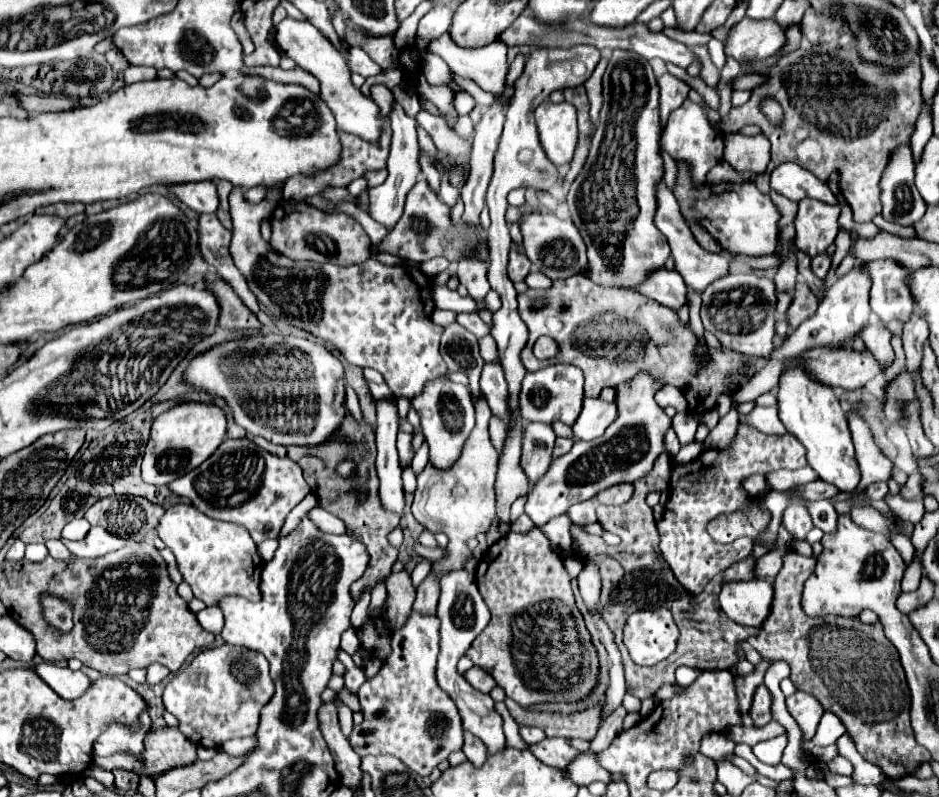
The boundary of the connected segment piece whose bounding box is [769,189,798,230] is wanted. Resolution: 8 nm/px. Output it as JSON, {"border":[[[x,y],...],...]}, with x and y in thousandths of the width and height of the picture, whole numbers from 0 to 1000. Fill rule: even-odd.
{"border":[[[822,237],[819,245],[832,269],[830,276],[830,287],[832,289],[835,284],[846,279],[850,263],[850,255],[839,251],[839,248],[824,241]]]}

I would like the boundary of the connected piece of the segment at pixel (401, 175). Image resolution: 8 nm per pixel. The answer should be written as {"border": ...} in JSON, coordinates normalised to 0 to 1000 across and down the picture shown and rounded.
{"border":[[[420,125],[417,138],[413,143],[415,148],[415,158],[417,158],[417,183],[415,183],[415,196],[413,196],[413,223],[409,231],[394,236],[392,238],[392,269],[405,279],[407,284],[411,284],[413,291],[417,291],[420,281],[426,276],[428,263],[430,263],[430,248],[435,243],[435,238],[443,231],[443,226],[447,223],[447,183],[445,183],[445,168],[443,168],[443,151],[437,148],[430,136]]]}

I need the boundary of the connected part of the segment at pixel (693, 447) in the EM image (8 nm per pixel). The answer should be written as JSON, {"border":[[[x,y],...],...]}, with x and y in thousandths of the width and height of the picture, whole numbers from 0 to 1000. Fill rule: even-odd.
{"border":[[[737,555],[737,557],[733,557],[733,560],[726,560],[724,567],[716,575],[716,580],[718,580],[718,582],[731,582],[731,580],[741,577],[748,567],[750,567],[750,557]]]}

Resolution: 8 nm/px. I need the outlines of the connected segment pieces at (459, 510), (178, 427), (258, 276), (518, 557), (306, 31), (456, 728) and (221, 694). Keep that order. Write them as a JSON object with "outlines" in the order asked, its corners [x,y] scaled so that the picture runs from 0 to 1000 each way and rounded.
{"outlines":[[[[511,499],[507,507],[507,535],[501,550],[496,552],[490,577],[479,590],[466,590],[460,582],[456,582],[452,592],[445,597],[445,612],[443,612],[441,630],[439,630],[441,650],[454,665],[473,668],[479,675],[479,683],[477,683],[479,698],[462,705],[464,713],[469,713],[469,718],[490,715],[494,705],[503,698],[503,693],[496,688],[498,675],[505,675],[518,668],[524,652],[528,650],[526,602],[530,592],[530,570],[520,547],[522,524],[524,524],[524,517],[518,507],[518,499]]],[[[196,502],[185,512],[166,522],[160,542],[160,552],[155,557],[153,577],[151,577],[151,600],[158,607],[175,610],[190,597],[211,587],[241,550],[241,519],[234,509],[226,504],[204,504]]],[[[249,236],[245,241],[245,269],[249,279],[247,289],[247,306],[245,319],[251,331],[251,336],[260,344],[264,351],[266,364],[273,369],[275,379],[285,386],[294,399],[317,409],[330,419],[334,419],[341,427],[347,427],[356,432],[371,454],[388,462],[394,459],[403,464],[411,482],[415,484],[420,497],[430,497],[439,502],[449,492],[454,479],[473,474],[475,472],[475,454],[469,444],[469,422],[471,409],[464,409],[460,404],[462,379],[460,379],[460,356],[458,349],[447,336],[435,336],[435,334],[409,334],[400,329],[398,324],[392,324],[386,331],[377,334],[356,334],[356,331],[341,331],[339,329],[311,329],[302,324],[300,319],[292,316],[285,304],[277,296],[277,279],[281,274],[288,274],[292,263],[292,253],[277,253],[277,256],[264,256],[258,246],[256,236]]],[[[567,662],[560,670],[543,665],[513,698],[507,713],[507,730],[518,760],[522,763],[524,778],[498,813],[496,823],[501,823],[507,836],[515,838],[528,853],[528,858],[539,866],[539,873],[550,878],[550,883],[556,888],[586,881],[624,878],[637,856],[637,818],[628,803],[620,770],[613,763],[607,723],[581,670],[575,662]]],[[[307,20],[292,33],[292,48],[305,70],[309,70],[319,85],[328,88],[341,100],[341,120],[356,141],[360,161],[379,168],[390,178],[403,178],[403,171],[407,168],[409,146],[394,120],[388,120],[381,110],[377,110],[373,100],[373,85],[368,75],[362,70],[362,65],[351,55],[351,50],[347,50],[347,45],[343,45],[343,40],[339,40],[339,35],[334,35],[330,28],[311,25]]],[[[439,768],[432,785],[417,795],[417,818],[403,846],[386,858],[383,883],[388,906],[377,911],[373,934],[383,949],[424,949],[447,974],[458,969],[492,939],[492,903],[483,878],[464,856],[464,828],[469,818],[469,780],[464,773]]],[[[236,808],[215,816],[198,841],[187,846],[175,863],[175,888],[190,901],[192,918],[217,939],[234,939],[241,928],[271,923],[277,891],[292,873],[285,828],[271,816]]]]}

